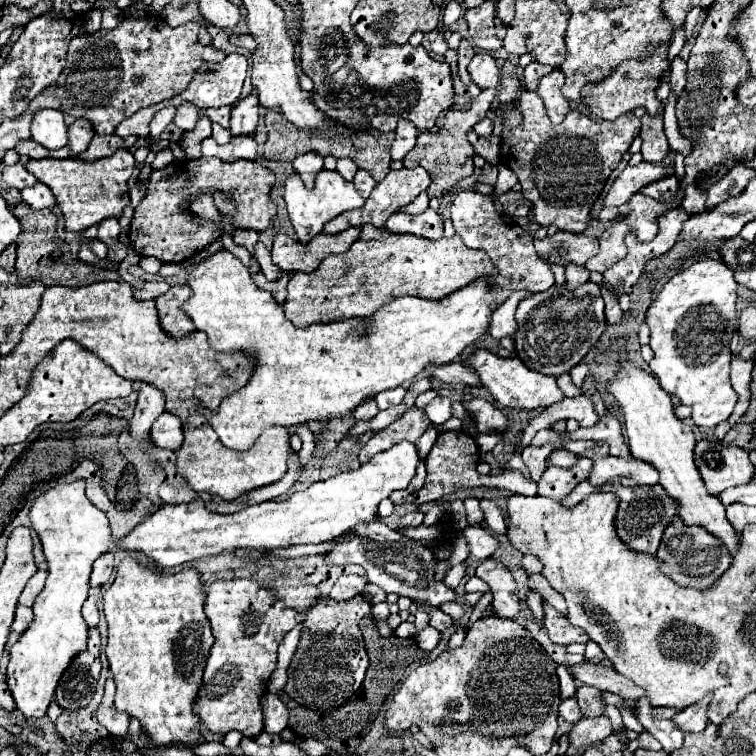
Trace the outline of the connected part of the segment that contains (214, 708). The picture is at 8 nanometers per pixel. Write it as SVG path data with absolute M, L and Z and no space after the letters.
M250 579L214 581L208 589L204 609L216 641L206 663L196 713L214 733L226 735L236 729L244 737L256 737L264 729L260 699L276 667L278 645L284 641L284 635L300 623L300 615Z

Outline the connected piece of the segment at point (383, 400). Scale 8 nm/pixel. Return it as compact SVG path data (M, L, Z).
M396 387L396 389L388 389L388 391L382 391L378 393L374 399L378 403L378 409L390 409L394 405L398 405L406 395L406 389L404 387Z

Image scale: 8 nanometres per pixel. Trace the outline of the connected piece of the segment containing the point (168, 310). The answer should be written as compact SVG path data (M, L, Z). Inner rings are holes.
M174 285L168 293L156 297L156 307L160 315L162 329L172 337L184 337L194 331L192 319L180 309L184 299L188 299L192 289L188 285Z

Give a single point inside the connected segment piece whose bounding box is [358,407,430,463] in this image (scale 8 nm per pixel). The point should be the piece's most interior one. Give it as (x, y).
(411, 425)

